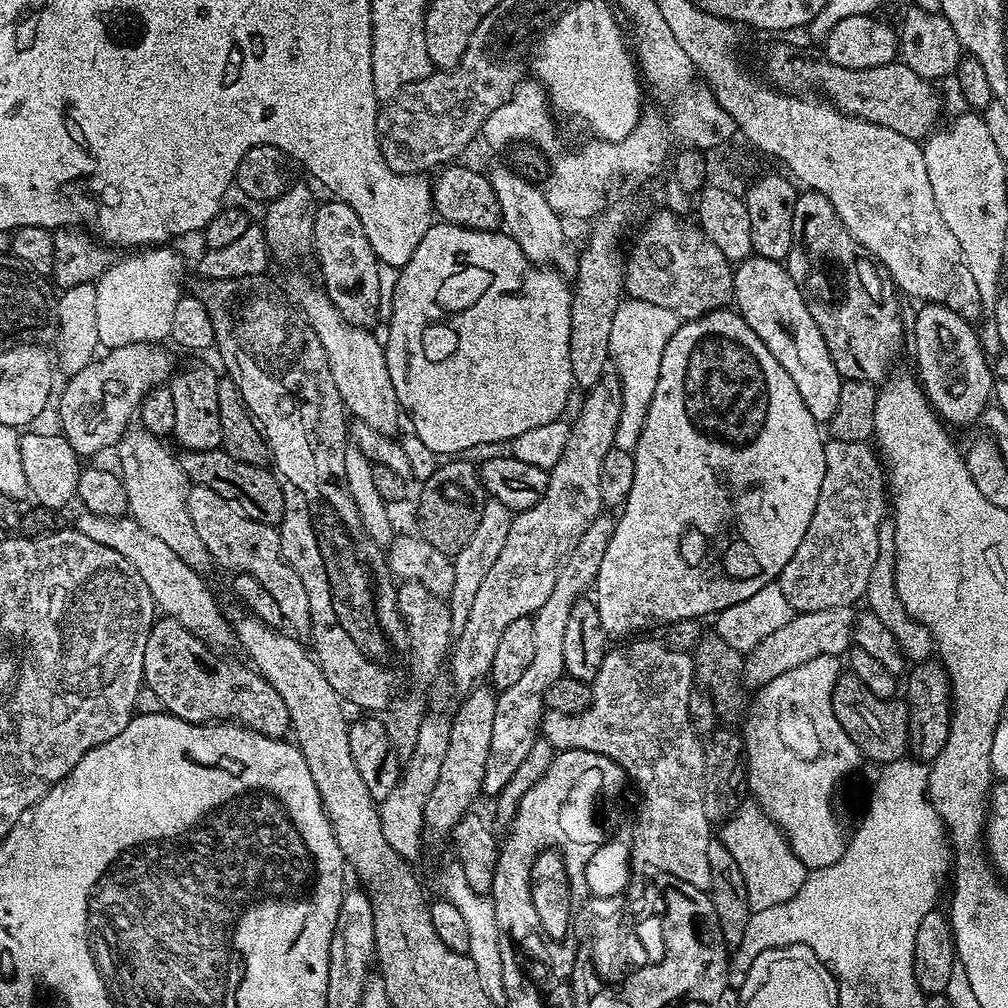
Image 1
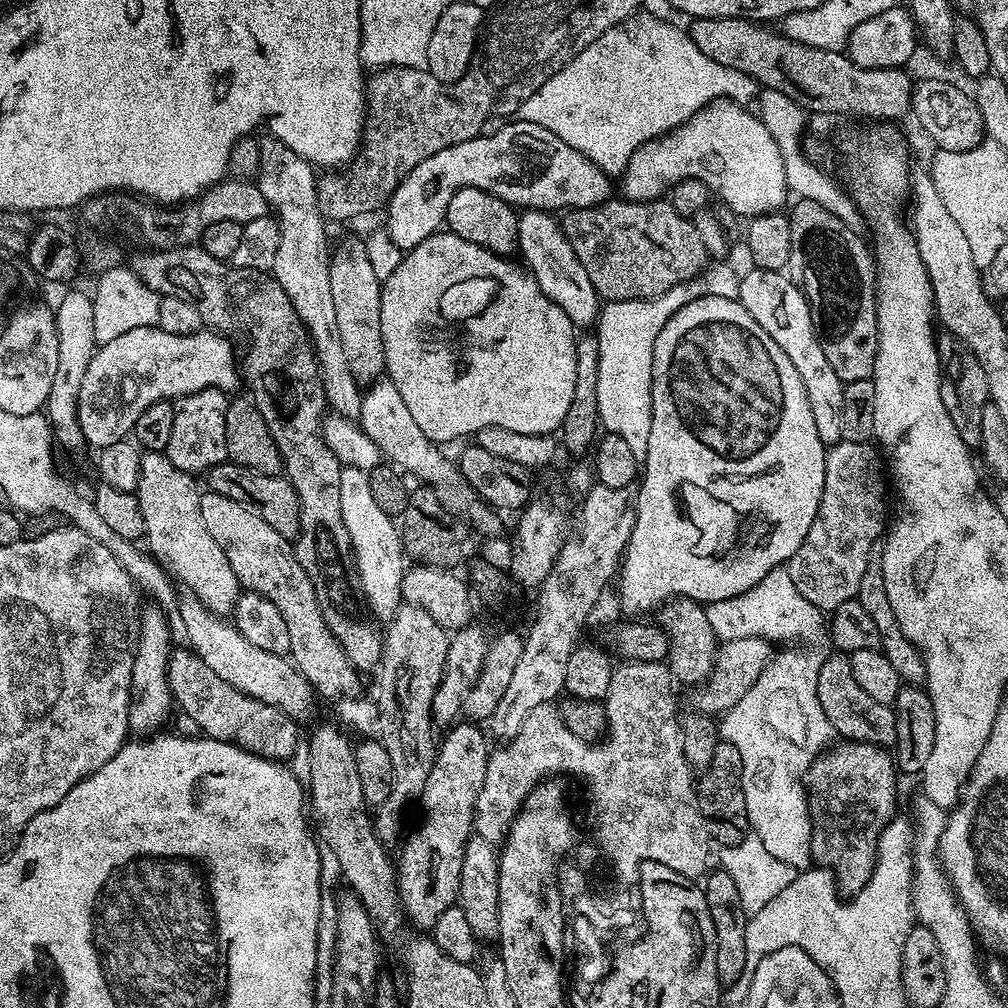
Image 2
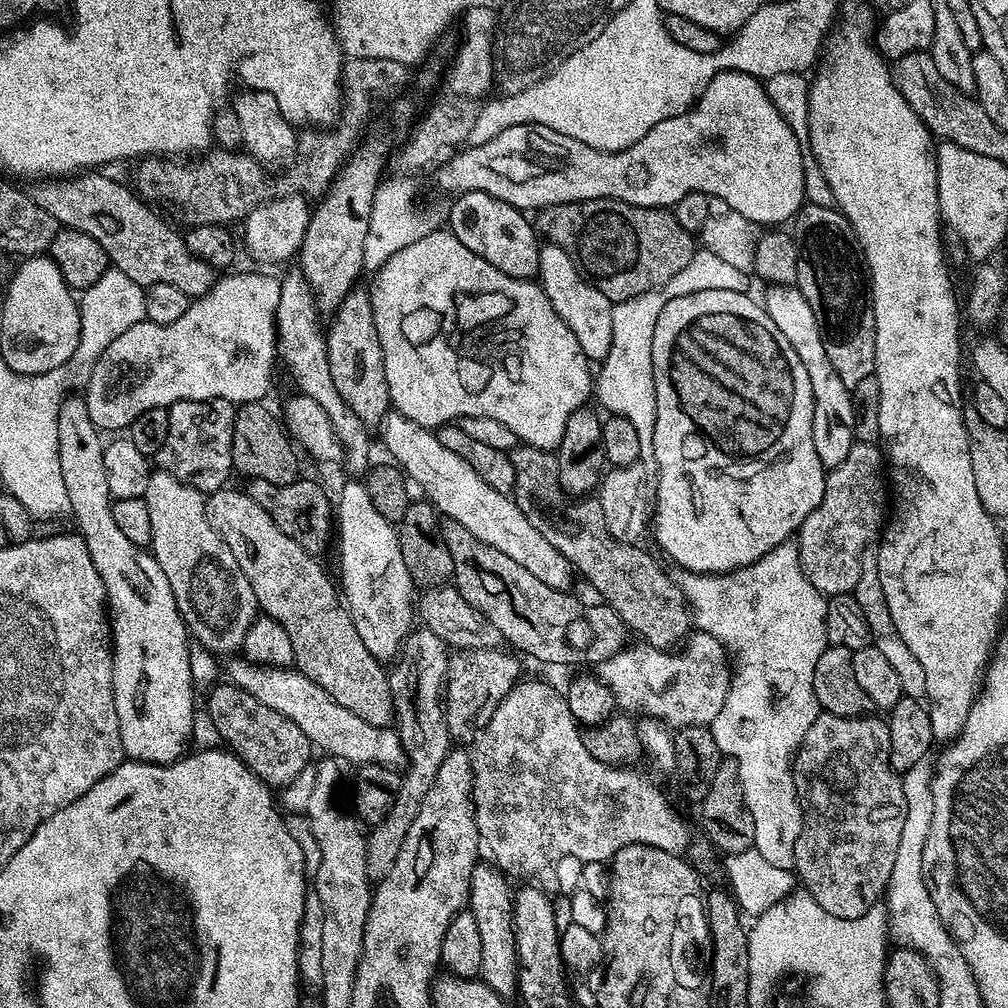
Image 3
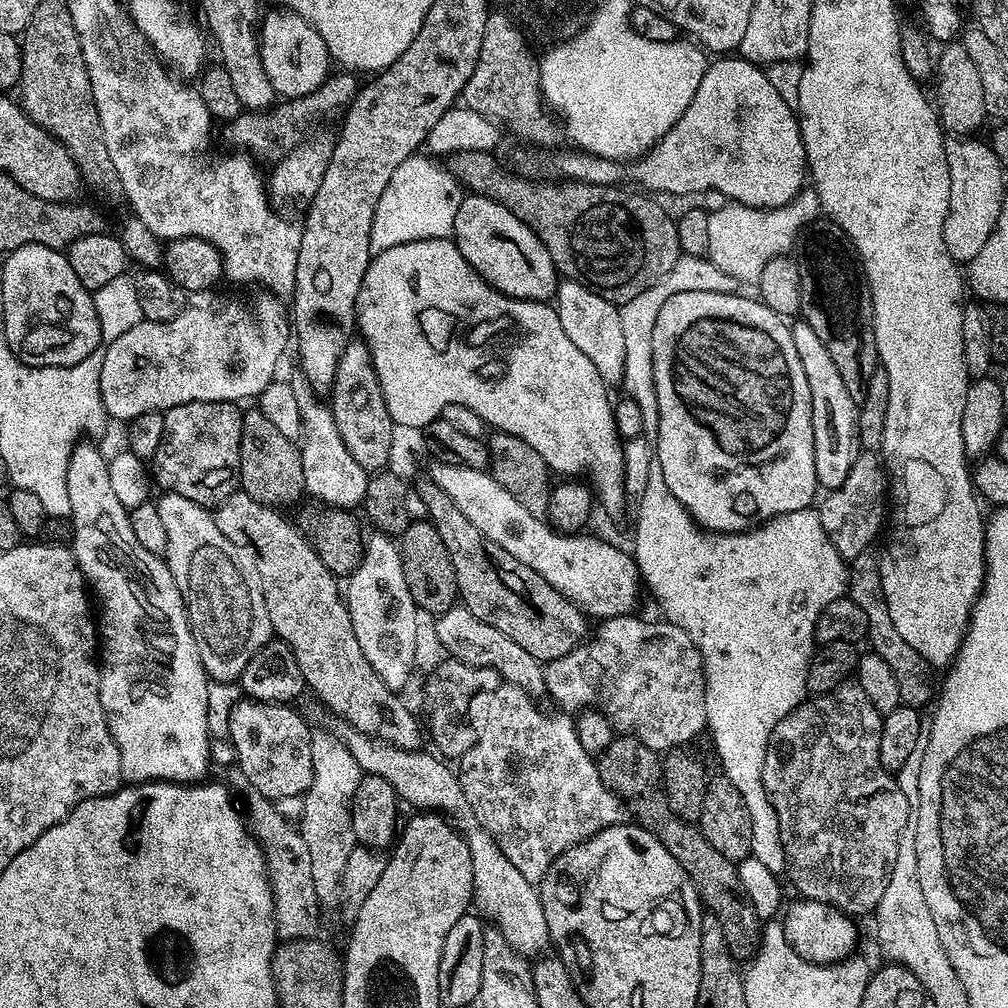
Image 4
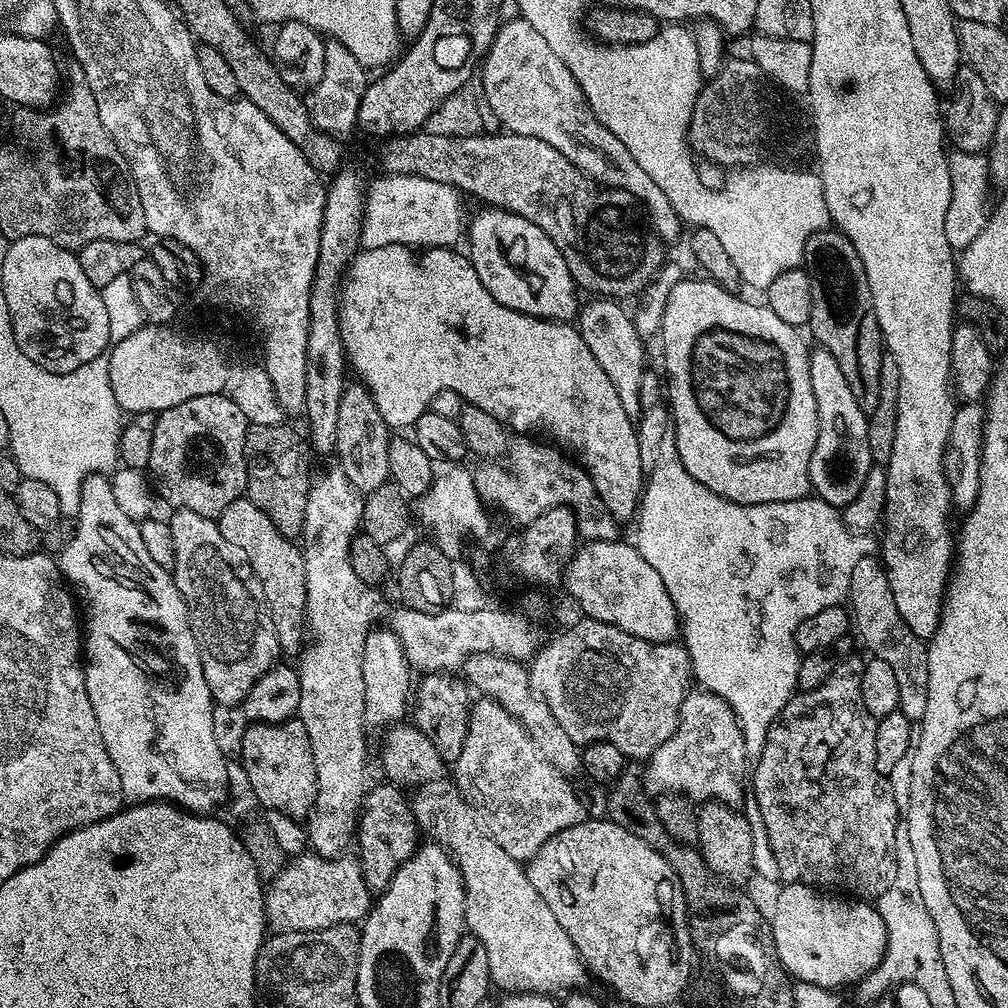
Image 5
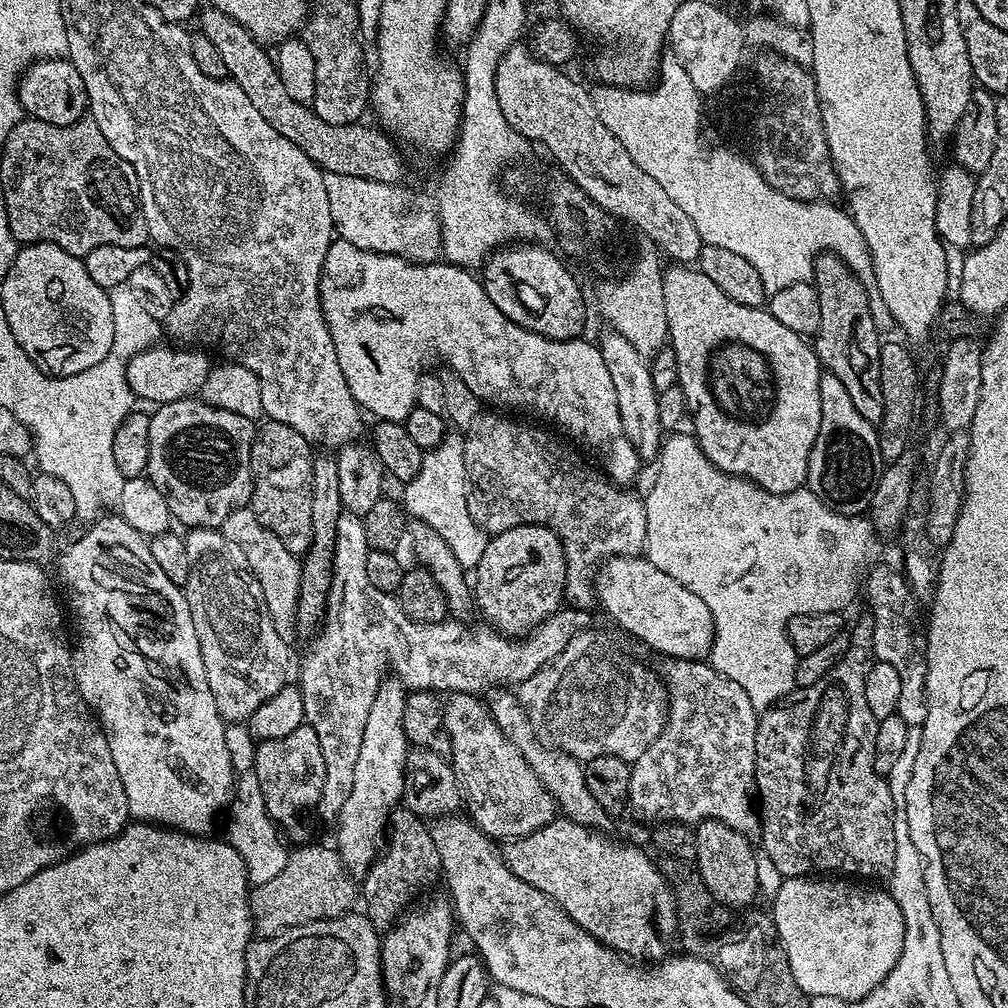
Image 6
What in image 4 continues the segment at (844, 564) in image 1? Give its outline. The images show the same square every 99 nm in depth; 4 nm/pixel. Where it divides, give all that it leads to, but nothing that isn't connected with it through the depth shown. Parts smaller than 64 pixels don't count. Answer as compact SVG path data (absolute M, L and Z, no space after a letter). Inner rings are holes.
M861 451L854 466L850 466L850 474L846 474L844 481L825 495L828 497L824 501L819 501L820 521L840 556L851 558L873 547L872 539L879 534L880 527L882 532L886 524L884 495L888 488L890 492L890 480L883 459L877 453Z

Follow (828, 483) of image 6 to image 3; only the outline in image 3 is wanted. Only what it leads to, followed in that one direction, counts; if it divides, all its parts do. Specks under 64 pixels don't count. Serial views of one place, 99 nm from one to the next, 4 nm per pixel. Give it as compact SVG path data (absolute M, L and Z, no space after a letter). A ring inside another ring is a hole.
M773 284L762 297L766 314L778 326L782 338L794 346L794 354L802 358L802 366L806 366L806 374L810 378L810 390L814 394L814 450L818 450L818 458L825 469L830 470L850 454L850 446L854 442L852 427L854 426L854 410L852 409L852 393L838 378L838 370L830 363L826 355L826 346L822 346L822 334L818 330L818 322L814 318L814 310L810 310L810 302L802 298L799 288L790 284Z

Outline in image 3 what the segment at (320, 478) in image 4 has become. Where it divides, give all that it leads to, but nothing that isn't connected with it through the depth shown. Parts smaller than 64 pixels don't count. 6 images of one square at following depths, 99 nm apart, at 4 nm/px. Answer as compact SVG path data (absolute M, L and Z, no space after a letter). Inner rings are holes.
M300 270L283 274L280 281L281 298L276 314L276 335L278 337L278 356L281 361L288 363L292 371L292 380L297 384L299 391L305 396L314 398L322 410L326 410L326 418L334 426L334 434L338 434L338 442L344 448L343 463L348 464L352 474L367 473L370 467L368 461L368 432L369 429L346 406L342 394L338 394L338 386L334 386L334 378L330 374L328 361L328 338L325 325L320 325L322 313L316 307L316 296L312 287L306 282Z

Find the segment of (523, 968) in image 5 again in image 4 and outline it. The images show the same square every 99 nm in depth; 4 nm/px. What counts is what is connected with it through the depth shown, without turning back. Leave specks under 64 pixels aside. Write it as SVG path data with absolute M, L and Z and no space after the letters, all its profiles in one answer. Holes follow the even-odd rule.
M355 730L343 733L342 739L350 754L354 754L354 762L358 762L361 773L386 778L386 782L394 786L397 797L405 805L413 804L416 810L431 810L433 813L443 814L455 823L466 846L470 846L470 862L474 870L472 898L475 911L502 932L502 937L506 938L514 951L525 958L539 957L543 953L540 951L550 943L550 937L537 885L518 874L515 866L500 853L492 835L476 823L474 810L470 810L466 794L462 794L459 775L453 769L451 772L447 768L449 765L431 751L407 752Z

